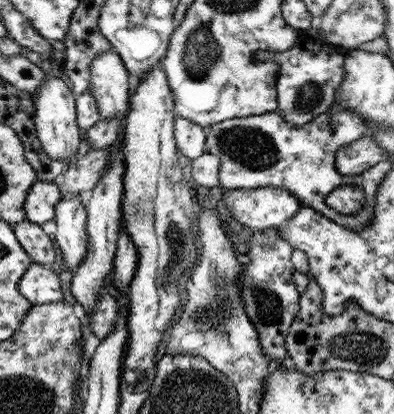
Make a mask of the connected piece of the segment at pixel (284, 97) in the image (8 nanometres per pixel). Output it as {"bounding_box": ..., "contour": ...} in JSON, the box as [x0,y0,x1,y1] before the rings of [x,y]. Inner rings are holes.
{"bounding_box":[255,32,346,127],"contour":[[[304,32],[299,34],[298,40],[290,49],[279,54],[260,51],[255,58],[279,65],[278,110],[283,120],[292,127],[308,125],[320,114],[324,114],[334,104],[334,90],[338,90],[340,82],[346,76],[343,68],[346,59],[339,48]]]}

